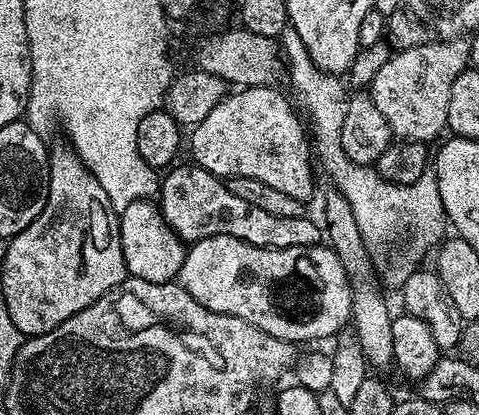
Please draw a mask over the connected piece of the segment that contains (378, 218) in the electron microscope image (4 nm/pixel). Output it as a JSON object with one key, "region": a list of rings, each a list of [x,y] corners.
{"region":[[[293,26],[285,27],[279,42],[287,61],[287,74],[289,70],[290,76],[293,77],[293,90],[309,113],[309,122],[313,125],[311,138],[315,143],[316,153],[318,150],[322,157],[321,164],[329,173],[328,181],[337,187],[339,193],[347,200],[347,204],[351,204],[355,224],[359,224],[359,232],[366,246],[370,251],[377,252],[384,246],[395,245],[396,242],[406,242],[409,245],[409,250],[397,246],[385,254],[384,285],[389,285],[393,292],[400,291],[407,276],[411,276],[420,263],[417,261],[429,249],[430,253],[447,234],[447,219],[443,200],[439,196],[437,175],[426,172],[419,176],[419,180],[415,180],[415,184],[391,184],[383,176],[379,176],[373,166],[360,166],[352,162],[347,152],[343,152],[341,143],[343,116],[347,116],[346,83],[336,75],[323,72],[313,63],[307,48],[303,48],[303,40],[299,40]]]}

